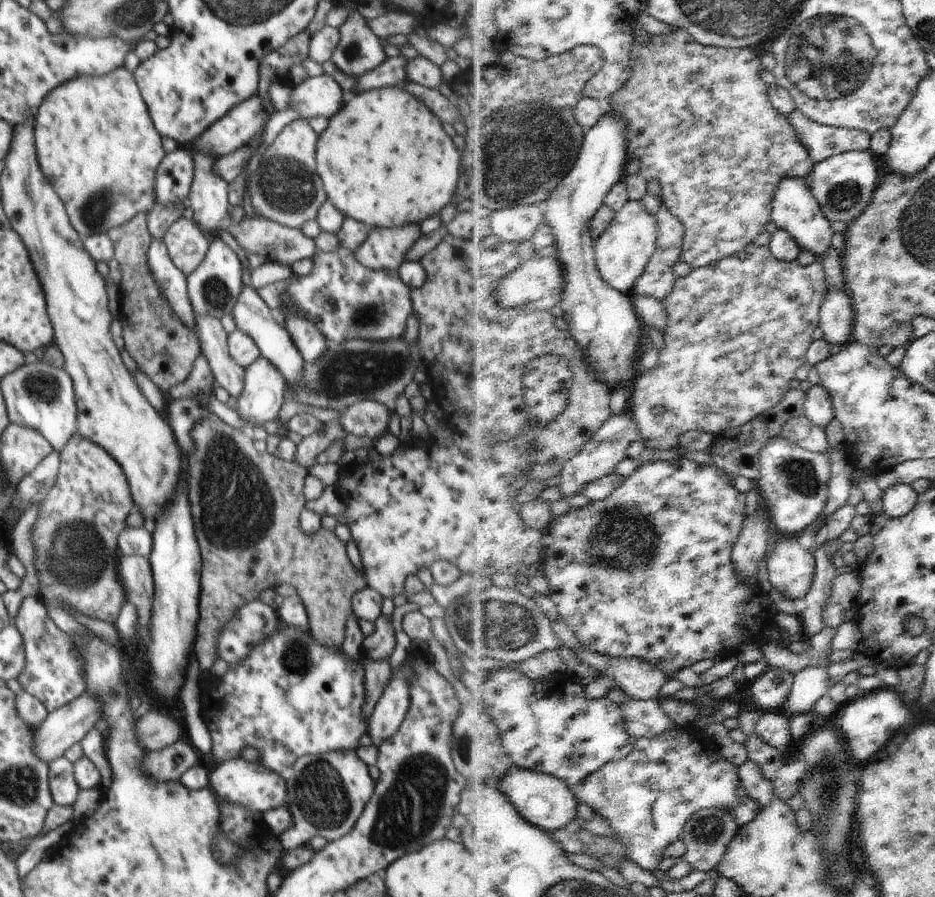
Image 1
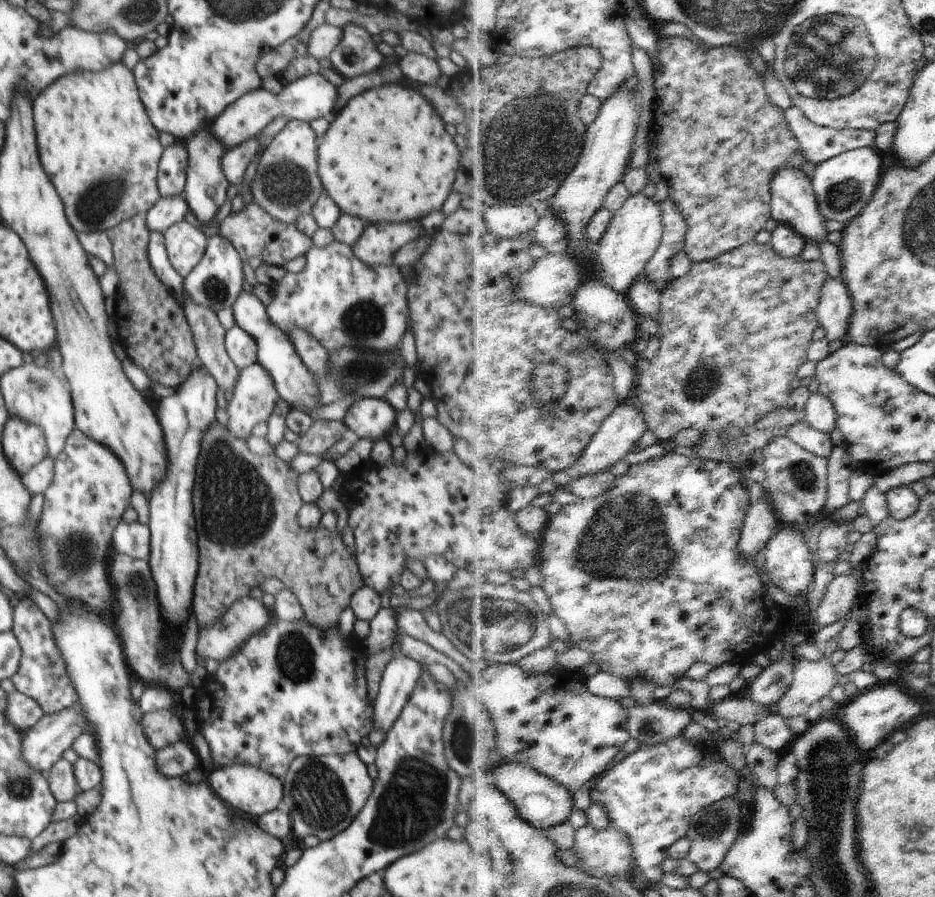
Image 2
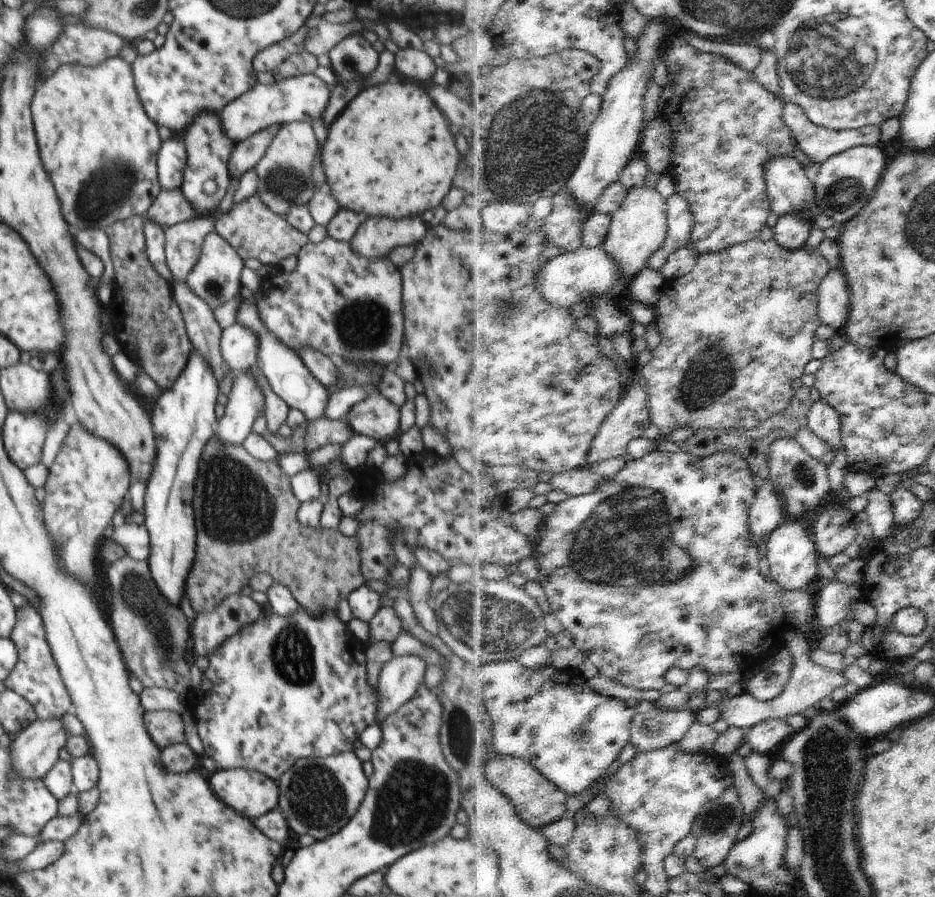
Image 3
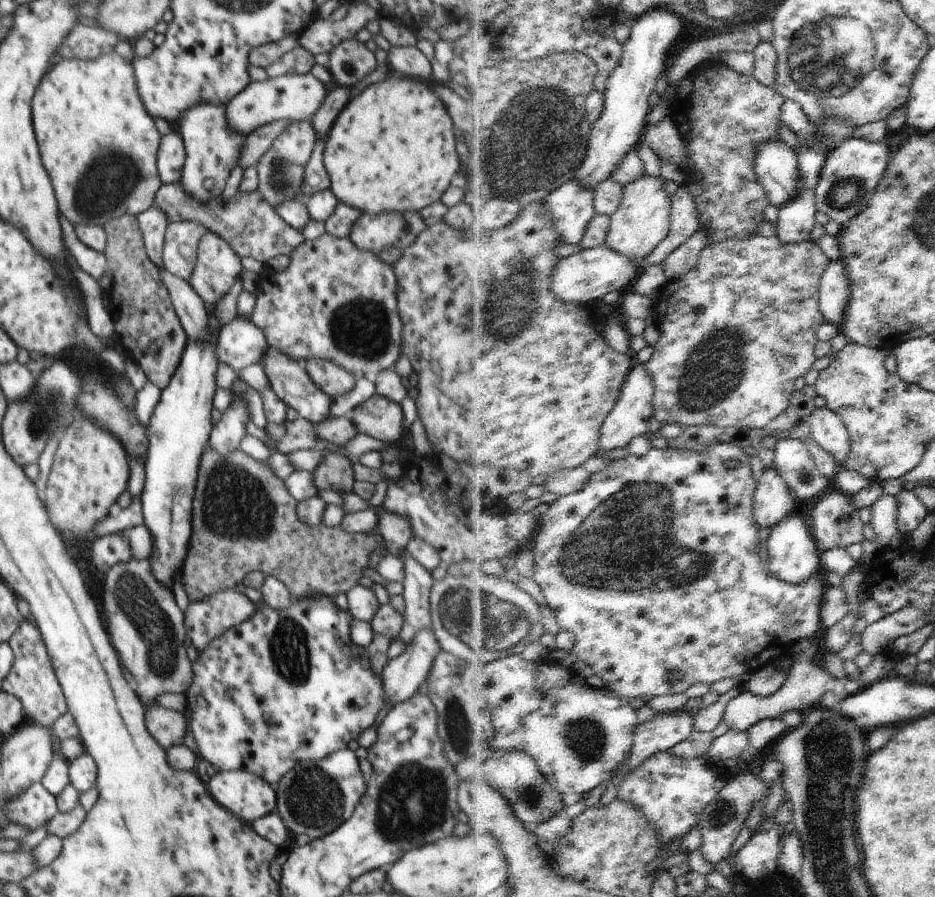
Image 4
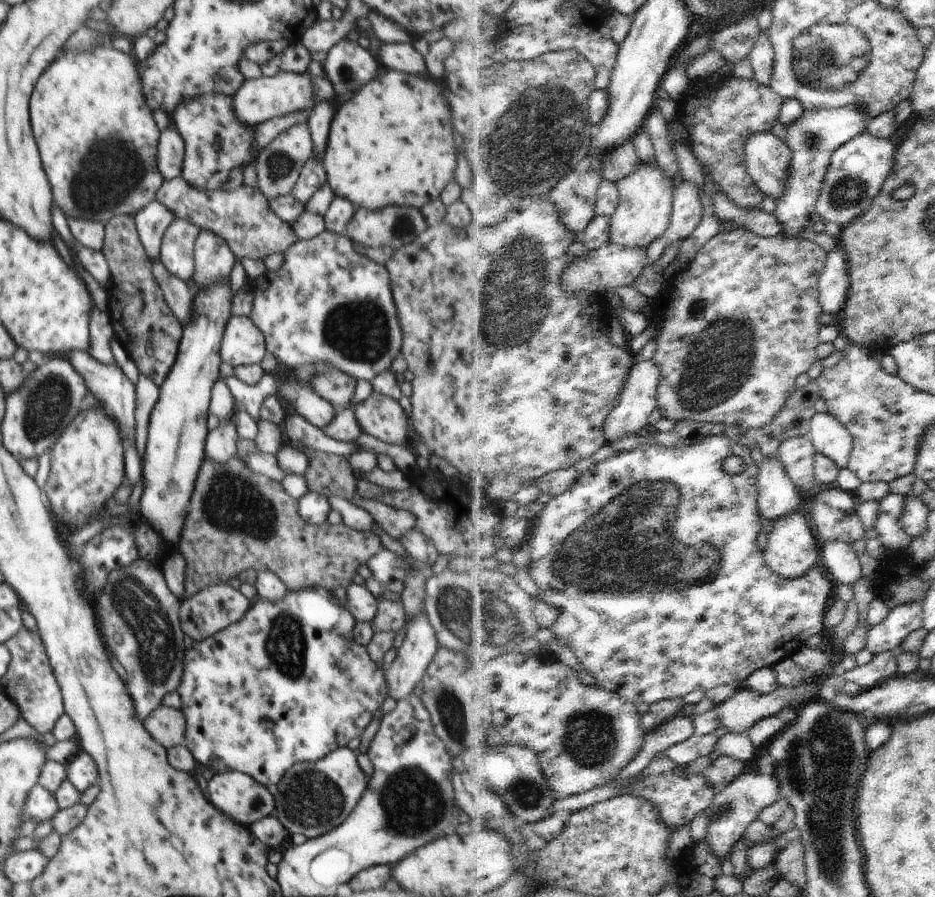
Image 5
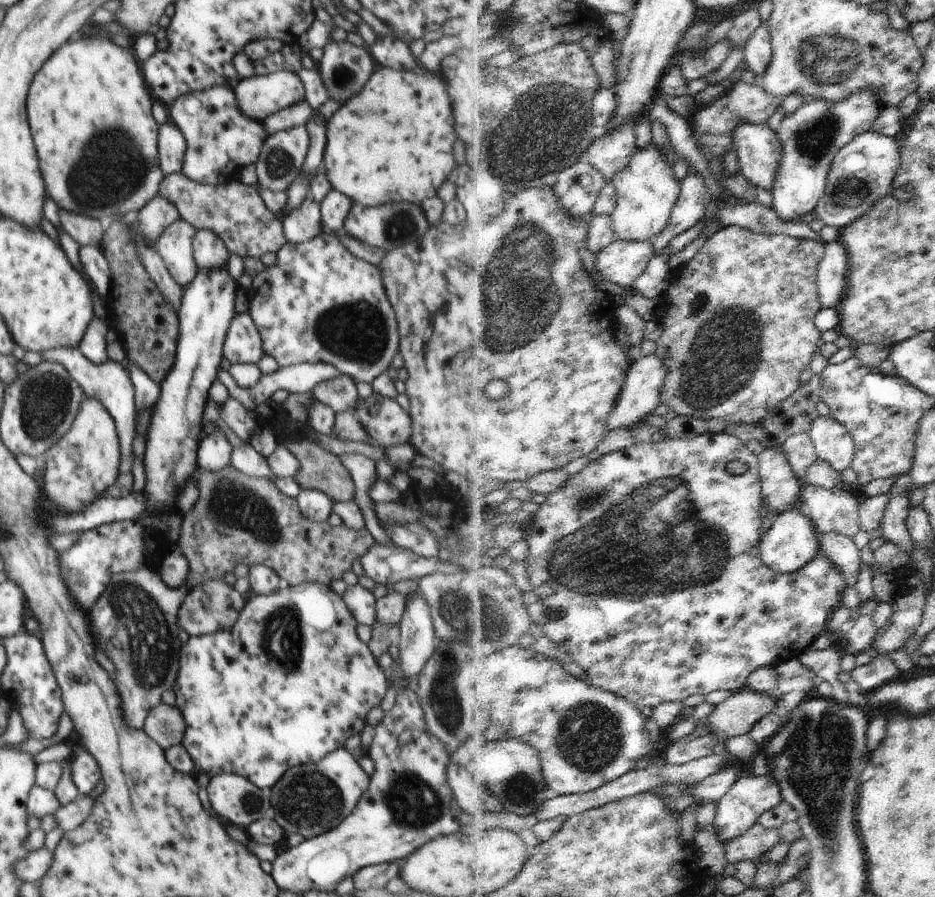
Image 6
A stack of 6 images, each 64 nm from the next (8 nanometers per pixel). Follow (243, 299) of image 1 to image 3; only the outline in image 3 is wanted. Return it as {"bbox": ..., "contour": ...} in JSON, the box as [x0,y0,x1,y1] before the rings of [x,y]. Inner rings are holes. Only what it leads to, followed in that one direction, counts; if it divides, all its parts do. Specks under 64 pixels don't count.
{"bbox":[237,301,329,422],"contour":[[[242,301],[237,308],[237,322],[246,328],[252,329],[259,338],[259,349],[257,352],[256,368],[266,377],[272,390],[282,399],[290,408],[297,408],[306,416],[308,422],[316,420],[324,415],[326,403],[329,400],[327,388],[320,384],[319,380],[305,367],[300,355],[287,344],[279,341],[276,335],[264,324],[261,319],[260,311],[254,301]]]}

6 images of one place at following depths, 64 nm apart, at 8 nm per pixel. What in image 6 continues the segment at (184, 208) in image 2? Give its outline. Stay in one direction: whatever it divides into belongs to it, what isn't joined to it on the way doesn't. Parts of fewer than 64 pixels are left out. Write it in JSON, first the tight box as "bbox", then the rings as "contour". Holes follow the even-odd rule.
{"bbox":[158,172,287,259],"contour":[[[174,172],[162,176],[158,195],[174,204],[181,219],[190,226],[196,230],[212,230],[224,242],[229,253],[244,259],[248,256],[260,259],[266,252],[276,253],[287,244],[281,220],[266,208],[257,186],[246,186],[239,180],[218,186],[204,185],[190,180],[184,172]]]}

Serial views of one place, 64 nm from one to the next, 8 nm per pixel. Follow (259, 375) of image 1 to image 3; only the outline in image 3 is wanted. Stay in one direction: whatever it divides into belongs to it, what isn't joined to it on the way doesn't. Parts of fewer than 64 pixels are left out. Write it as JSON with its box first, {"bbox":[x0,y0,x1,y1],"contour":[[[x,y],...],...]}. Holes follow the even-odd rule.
{"bbox":[216,371,264,444],"contour":[[[250,371],[234,375],[233,385],[216,435],[223,443],[243,444],[256,418],[264,416],[264,393]]]}

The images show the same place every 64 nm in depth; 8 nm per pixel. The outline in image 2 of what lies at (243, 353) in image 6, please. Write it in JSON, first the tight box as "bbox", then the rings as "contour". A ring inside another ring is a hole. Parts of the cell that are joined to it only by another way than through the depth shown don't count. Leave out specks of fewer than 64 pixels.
{"bbox":[225,325,257,370],"contour":[[[238,325],[225,332],[225,347],[239,370],[257,361],[256,341]]]}

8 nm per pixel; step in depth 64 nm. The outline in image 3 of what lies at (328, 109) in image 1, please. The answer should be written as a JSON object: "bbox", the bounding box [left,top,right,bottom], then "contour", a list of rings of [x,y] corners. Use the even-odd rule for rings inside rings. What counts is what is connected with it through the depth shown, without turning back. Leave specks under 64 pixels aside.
{"bbox":[218,73,331,144],"contour":[[[314,73],[287,78],[272,85],[258,83],[236,100],[229,102],[218,113],[222,132],[236,144],[273,125],[294,121],[310,123],[323,116],[331,97],[330,88]]]}

